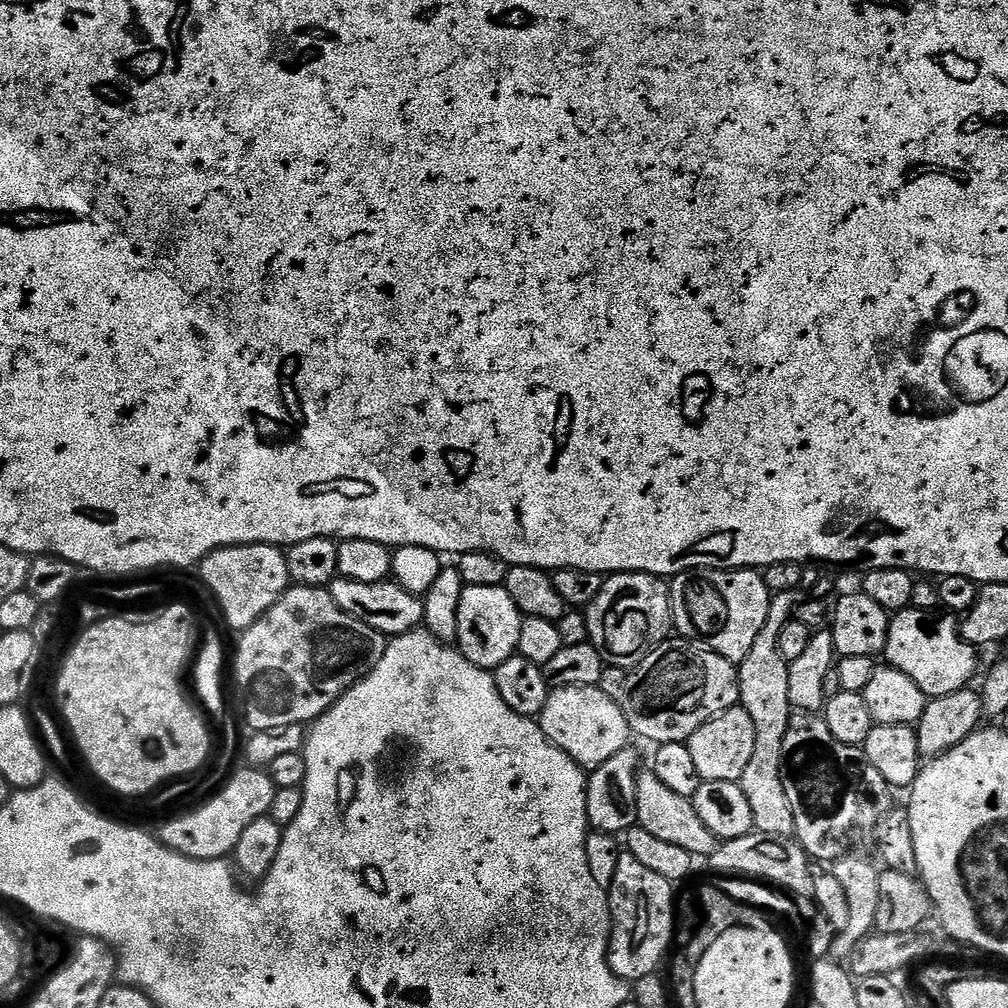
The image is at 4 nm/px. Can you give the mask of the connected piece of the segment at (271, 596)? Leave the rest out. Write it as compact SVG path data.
M235 544L228 552L212 556L204 572L234 625L248 624L290 587L287 555L275 544Z

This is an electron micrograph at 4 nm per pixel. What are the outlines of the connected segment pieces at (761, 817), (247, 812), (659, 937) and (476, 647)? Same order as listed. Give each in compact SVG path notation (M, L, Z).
M799 591L778 592L773 595L770 610L766 614L766 626L762 626L750 654L738 665L740 674L739 707L750 714L754 722L754 755L739 778L742 794L750 802L750 814L754 814L753 829L761 836L788 838L794 833L794 816L790 814L790 802L786 802L786 790L782 790L782 742L786 742L786 730L790 726L794 709L790 702L790 678L788 663L778 650L778 634L782 626L794 619L796 607L802 602Z
M244 766L241 772L236 772L224 784L224 789L217 796L209 798L205 804L189 807L191 816L187 819L178 820L175 824L168 825L168 828L158 830L158 839L165 848L171 848L173 852L189 856L195 860L222 860L231 857L238 846L238 838L242 838L242 830L254 822L254 818L267 816L272 811L276 784L267 771L259 767Z
M627 850L621 851L618 858L618 870L614 870L614 882L606 890L608 893L608 905L612 915L612 933L608 939L608 964L612 967L615 976L621 976L624 980L635 982L653 975L656 967L664 960L668 947L672 944L672 931L676 928L676 908L672 905L673 881L661 878L654 874L634 854Z
M467 586L458 602L455 643L460 653L474 666L494 670L517 655L518 634L522 634L524 616L514 606L514 598L503 586Z

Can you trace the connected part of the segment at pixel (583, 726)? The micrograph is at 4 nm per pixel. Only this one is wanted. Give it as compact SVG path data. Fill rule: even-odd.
M570 684L567 688L552 688L546 698L546 706L538 717L538 723L548 741L554 746L558 746L558 750L565 752L573 762L585 770L602 766L602 762L606 762L606 758L614 758L614 754L618 754L618 750L627 748L630 744L630 740L628 740L630 729L623 710L620 709L617 701L606 698L606 694L602 694L599 686L583 688L577 684Z

